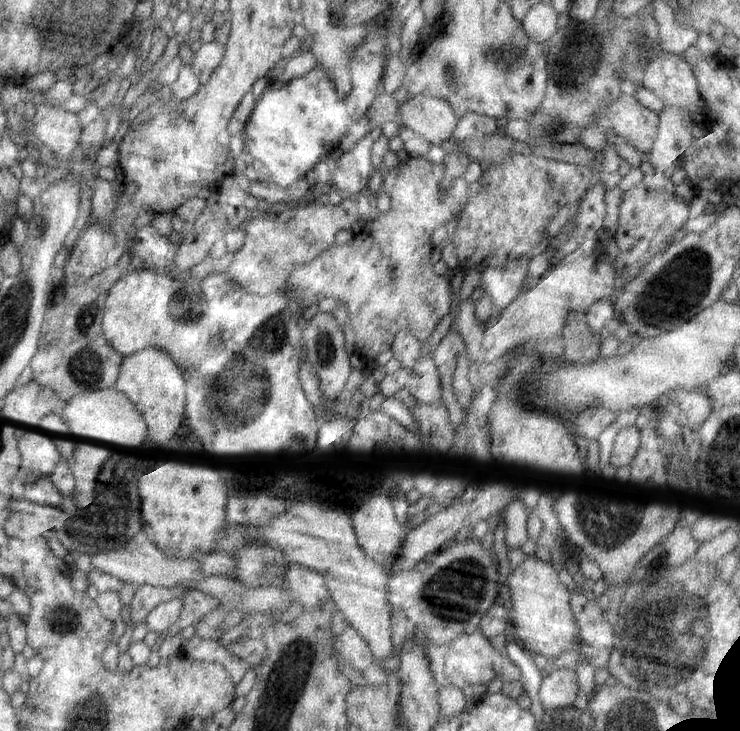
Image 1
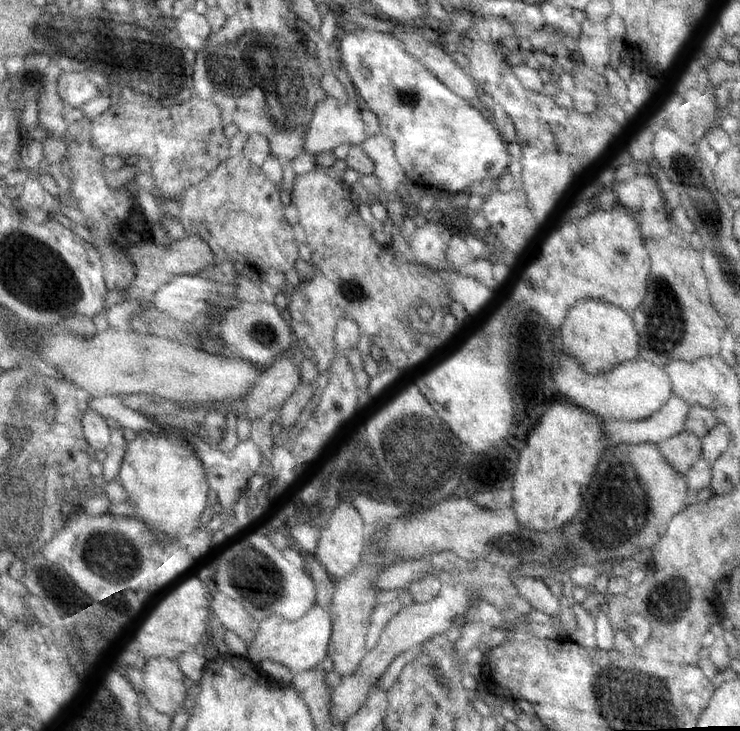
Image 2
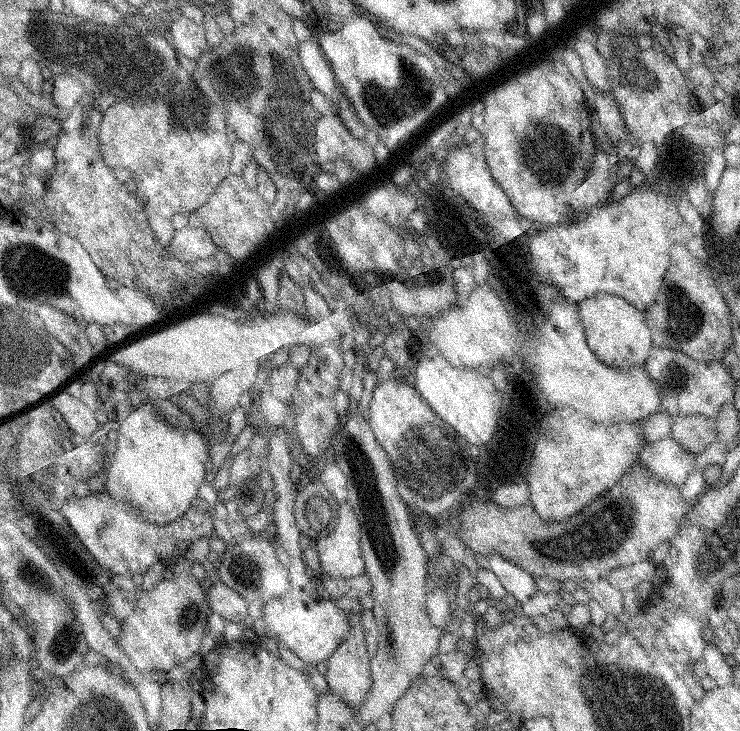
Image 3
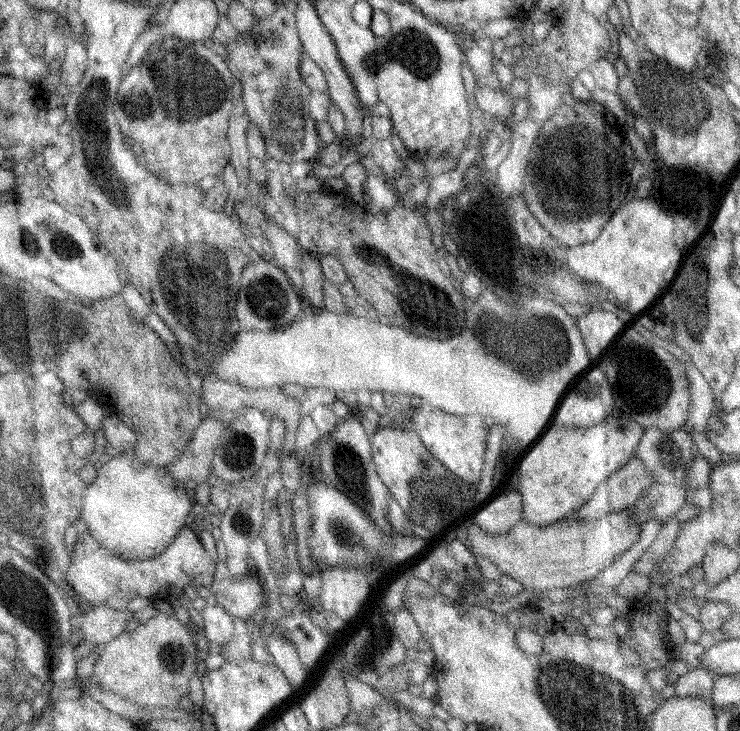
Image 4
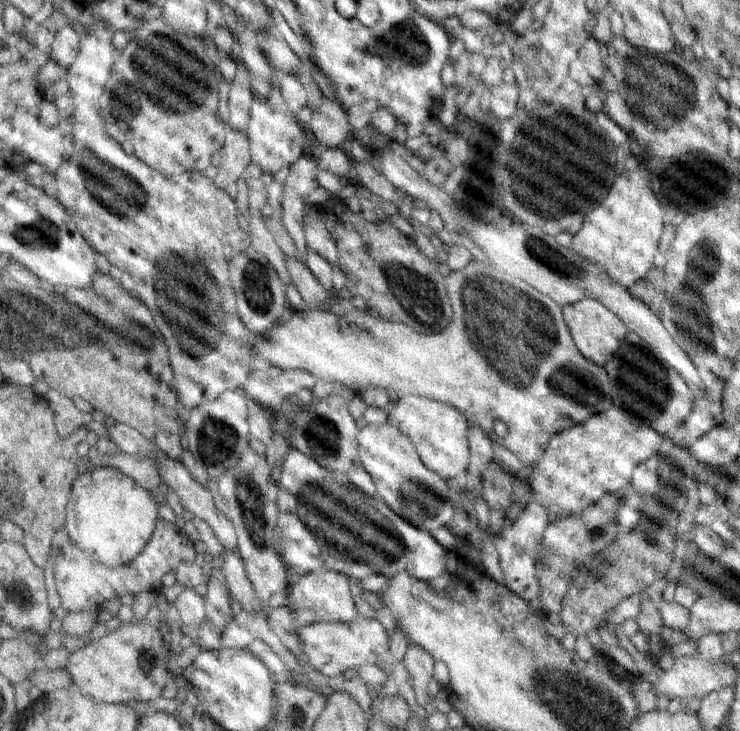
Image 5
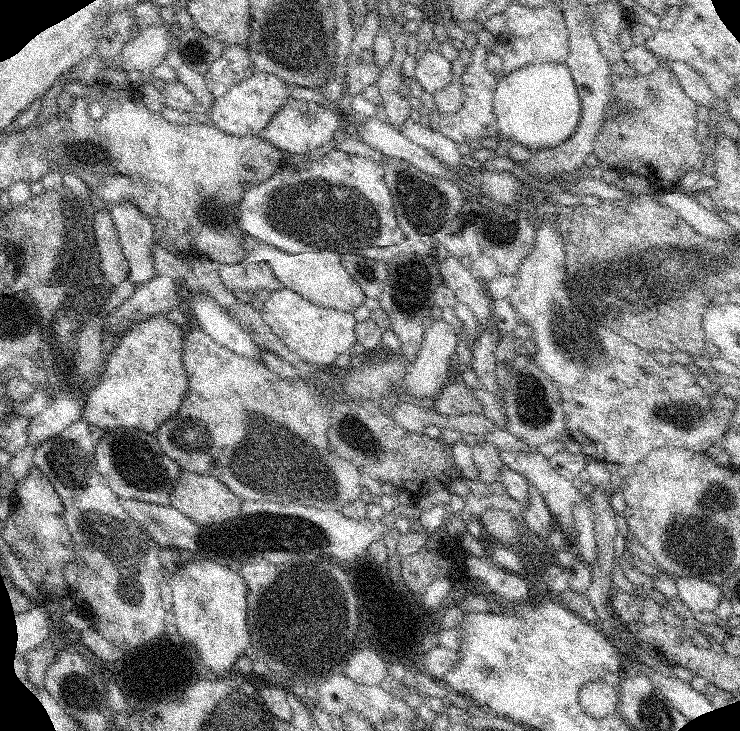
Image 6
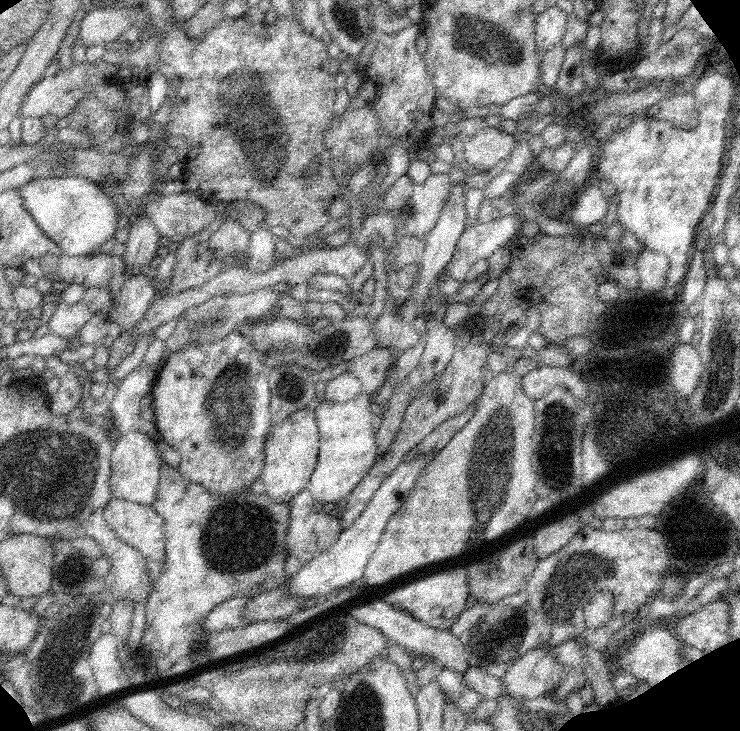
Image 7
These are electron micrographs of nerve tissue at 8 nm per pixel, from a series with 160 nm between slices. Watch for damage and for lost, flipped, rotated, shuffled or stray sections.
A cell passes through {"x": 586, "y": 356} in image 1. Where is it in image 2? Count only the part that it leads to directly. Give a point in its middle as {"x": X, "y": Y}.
{"x": 155, "y": 266}

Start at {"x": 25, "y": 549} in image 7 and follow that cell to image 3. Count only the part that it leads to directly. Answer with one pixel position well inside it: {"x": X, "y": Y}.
{"x": 349, "y": 672}

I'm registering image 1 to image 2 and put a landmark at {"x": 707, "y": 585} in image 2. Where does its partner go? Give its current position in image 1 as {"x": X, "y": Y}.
{"x": 25, "y": 596}

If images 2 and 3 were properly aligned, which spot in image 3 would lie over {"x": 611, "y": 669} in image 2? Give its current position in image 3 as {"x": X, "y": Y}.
{"x": 622, "y": 674}

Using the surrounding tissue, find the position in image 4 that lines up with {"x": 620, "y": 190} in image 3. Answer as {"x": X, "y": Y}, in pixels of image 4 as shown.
{"x": 619, "y": 217}

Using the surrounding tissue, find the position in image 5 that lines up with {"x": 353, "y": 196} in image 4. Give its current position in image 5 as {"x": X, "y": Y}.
{"x": 346, "y": 190}

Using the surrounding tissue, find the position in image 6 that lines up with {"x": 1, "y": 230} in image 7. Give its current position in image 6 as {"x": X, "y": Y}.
{"x": 541, "y": 17}

